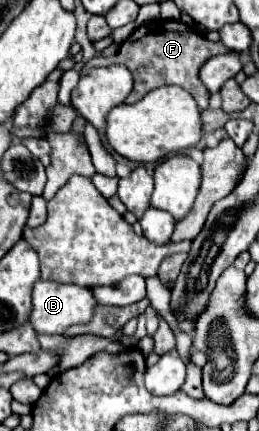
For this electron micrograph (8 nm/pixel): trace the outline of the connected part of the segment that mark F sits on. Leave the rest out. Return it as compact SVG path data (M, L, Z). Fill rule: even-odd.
M151 22L151 24L143 24L139 26L119 48L119 52L111 58L93 58L85 64L83 70L91 70L91 68L99 68L99 66L109 66L109 64L123 64L131 70L131 74L135 76L135 88L129 94L127 102L137 102L141 100L147 92L165 86L165 84L177 84L181 88L185 88L197 102L199 110L205 110L209 106L209 92L203 84L199 84L199 68L213 56L217 54L225 54L227 48L221 42L209 42L207 38L203 38L201 34L197 34L195 30L191 30L189 26L185 26L183 22Z

